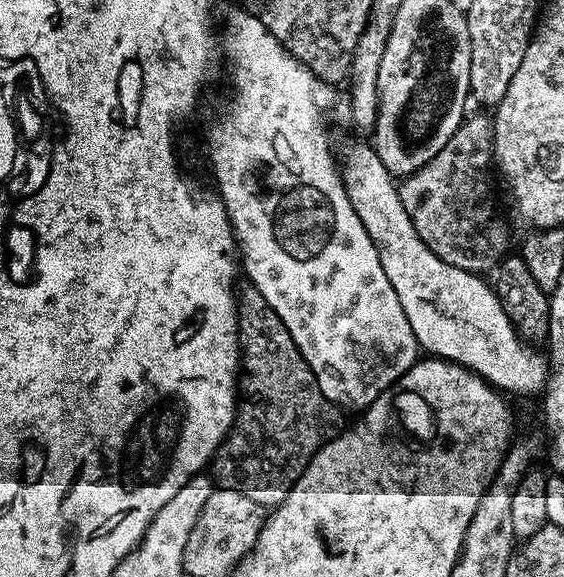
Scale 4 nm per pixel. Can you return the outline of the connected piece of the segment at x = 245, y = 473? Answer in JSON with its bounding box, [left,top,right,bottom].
[212,285,343,509]

